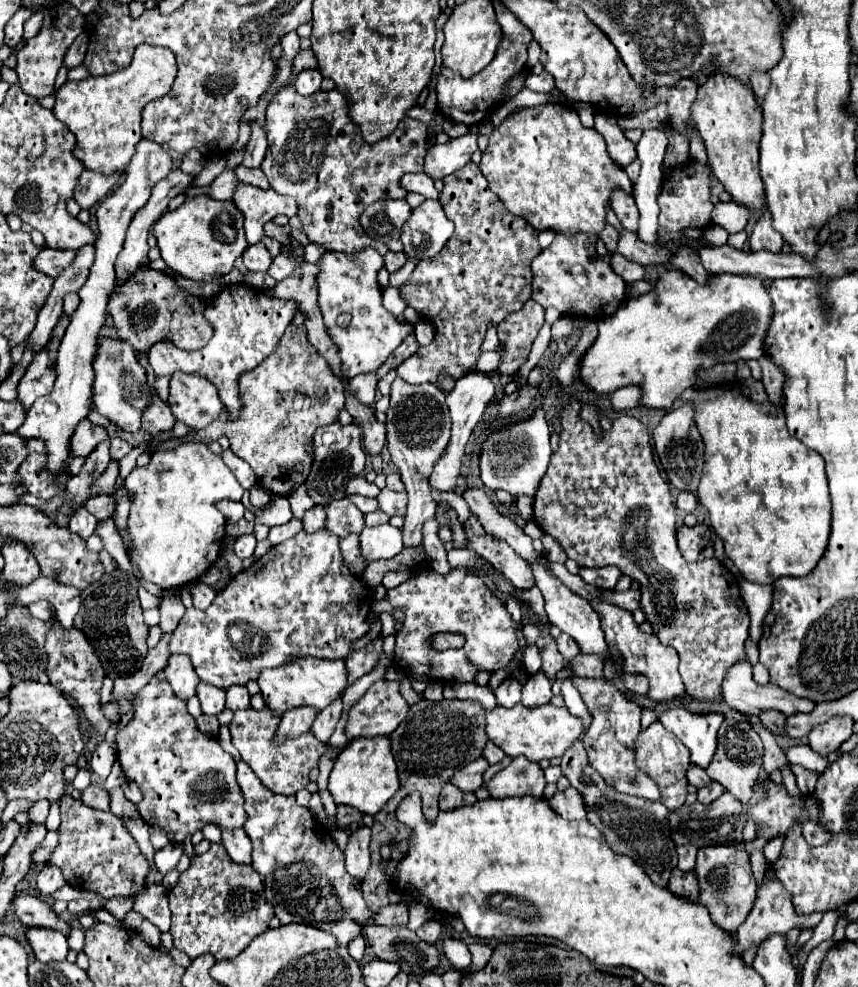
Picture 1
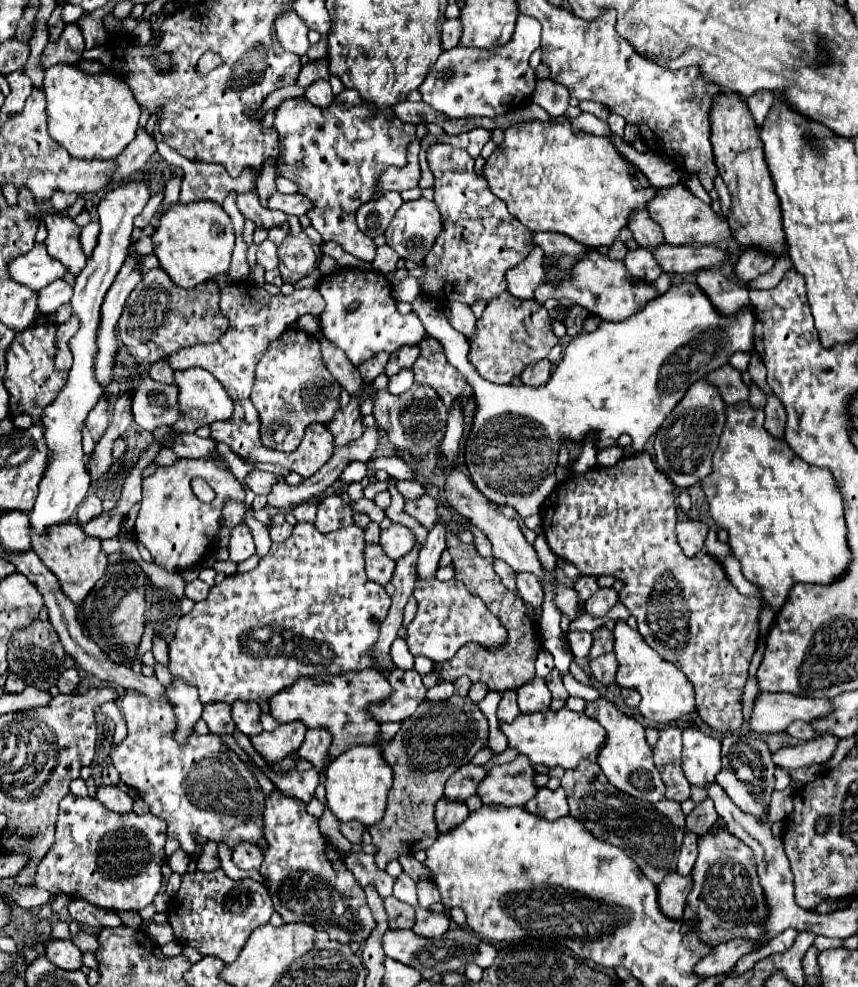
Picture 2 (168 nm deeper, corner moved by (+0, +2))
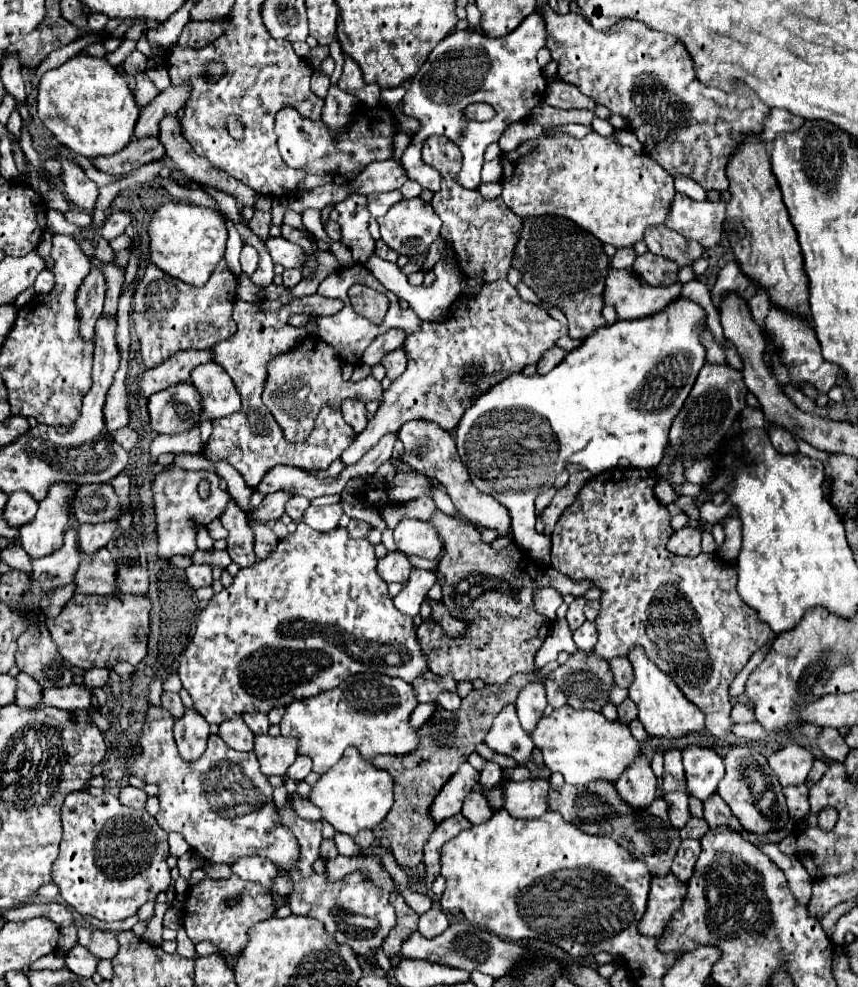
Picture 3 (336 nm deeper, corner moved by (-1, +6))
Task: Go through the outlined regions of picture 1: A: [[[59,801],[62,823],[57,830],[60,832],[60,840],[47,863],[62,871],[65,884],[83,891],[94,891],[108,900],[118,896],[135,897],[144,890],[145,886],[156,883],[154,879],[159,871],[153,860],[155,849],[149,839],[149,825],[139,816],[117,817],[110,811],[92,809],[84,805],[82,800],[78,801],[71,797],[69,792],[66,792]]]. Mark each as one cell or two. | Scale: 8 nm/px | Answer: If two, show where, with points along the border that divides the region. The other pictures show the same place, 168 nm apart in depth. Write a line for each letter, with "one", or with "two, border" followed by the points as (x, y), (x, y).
A: two, border (120, 817), (123, 827), (148, 863), (145, 885)

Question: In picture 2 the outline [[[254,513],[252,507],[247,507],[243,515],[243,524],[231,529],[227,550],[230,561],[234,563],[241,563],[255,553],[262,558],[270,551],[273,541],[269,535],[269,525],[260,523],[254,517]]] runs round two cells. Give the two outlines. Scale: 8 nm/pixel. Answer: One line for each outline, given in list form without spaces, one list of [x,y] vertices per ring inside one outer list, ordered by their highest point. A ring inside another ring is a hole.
[[[247,507],[243,515],[243,524],[248,525],[250,533],[255,543],[255,553],[258,557],[262,558],[268,554],[273,541],[269,535],[269,525],[260,523],[256,517],[254,517],[254,509]]]
[[[236,525],[230,532],[227,550],[230,561],[241,563],[255,554],[255,543],[248,525]]]

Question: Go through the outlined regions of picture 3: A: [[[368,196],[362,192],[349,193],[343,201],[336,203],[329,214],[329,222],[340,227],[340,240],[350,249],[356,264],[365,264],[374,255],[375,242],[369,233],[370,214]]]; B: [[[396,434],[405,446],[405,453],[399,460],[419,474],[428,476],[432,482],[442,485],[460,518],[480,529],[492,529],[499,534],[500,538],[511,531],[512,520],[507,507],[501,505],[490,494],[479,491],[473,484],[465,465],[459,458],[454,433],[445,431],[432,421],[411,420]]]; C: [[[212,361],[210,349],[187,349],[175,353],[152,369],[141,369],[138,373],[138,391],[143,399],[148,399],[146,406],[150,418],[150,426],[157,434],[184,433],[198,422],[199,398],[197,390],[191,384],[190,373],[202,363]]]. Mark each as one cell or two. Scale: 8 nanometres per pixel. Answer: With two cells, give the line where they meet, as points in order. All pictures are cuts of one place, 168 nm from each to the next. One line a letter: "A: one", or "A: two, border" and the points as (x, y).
A: one
B: one
C: two, border (188, 381), (162, 388), (153, 392), (147, 398)

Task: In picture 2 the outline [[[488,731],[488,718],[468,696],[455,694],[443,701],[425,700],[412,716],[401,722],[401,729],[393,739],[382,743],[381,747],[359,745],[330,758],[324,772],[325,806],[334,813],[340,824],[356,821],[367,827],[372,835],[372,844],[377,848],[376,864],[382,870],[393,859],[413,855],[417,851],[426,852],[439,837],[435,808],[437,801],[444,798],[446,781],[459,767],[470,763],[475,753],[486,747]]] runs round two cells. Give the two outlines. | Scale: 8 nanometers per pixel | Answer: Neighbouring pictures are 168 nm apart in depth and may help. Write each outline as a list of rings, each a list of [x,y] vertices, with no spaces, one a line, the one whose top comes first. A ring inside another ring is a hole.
[[[452,695],[449,699],[432,702],[425,700],[417,707],[416,712],[401,722],[401,729],[392,740],[382,743],[381,750],[386,764],[393,772],[393,786],[387,795],[385,816],[379,823],[368,829],[372,835],[372,844],[377,848],[375,853],[378,868],[385,870],[389,861],[402,856],[413,855],[417,851],[427,851],[439,837],[435,821],[437,801],[441,801],[445,794],[445,783],[459,767],[471,762],[475,753],[486,747],[488,743],[488,718],[482,713],[480,706],[472,703],[470,697]]]
[[[359,745],[330,758],[325,768],[325,806],[340,824],[356,821],[369,828],[385,816],[387,795],[393,786],[393,772],[379,746]]]

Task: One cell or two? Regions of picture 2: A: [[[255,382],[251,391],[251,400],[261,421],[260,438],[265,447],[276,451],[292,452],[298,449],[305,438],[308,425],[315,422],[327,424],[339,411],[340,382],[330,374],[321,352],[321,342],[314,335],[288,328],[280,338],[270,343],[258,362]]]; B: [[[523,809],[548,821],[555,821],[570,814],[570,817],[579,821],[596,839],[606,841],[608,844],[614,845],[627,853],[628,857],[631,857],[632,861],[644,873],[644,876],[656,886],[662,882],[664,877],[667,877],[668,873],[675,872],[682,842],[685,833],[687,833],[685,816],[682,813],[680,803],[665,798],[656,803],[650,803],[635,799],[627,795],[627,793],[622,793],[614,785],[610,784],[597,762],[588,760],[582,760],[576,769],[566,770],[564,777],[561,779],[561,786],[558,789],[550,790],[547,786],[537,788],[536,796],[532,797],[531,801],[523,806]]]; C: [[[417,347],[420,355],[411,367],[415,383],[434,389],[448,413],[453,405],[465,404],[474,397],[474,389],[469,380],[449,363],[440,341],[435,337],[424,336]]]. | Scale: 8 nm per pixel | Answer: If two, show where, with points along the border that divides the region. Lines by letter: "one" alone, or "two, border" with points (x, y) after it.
A: one
B: two, border (561, 785), (566, 799), (569, 813)
C: one

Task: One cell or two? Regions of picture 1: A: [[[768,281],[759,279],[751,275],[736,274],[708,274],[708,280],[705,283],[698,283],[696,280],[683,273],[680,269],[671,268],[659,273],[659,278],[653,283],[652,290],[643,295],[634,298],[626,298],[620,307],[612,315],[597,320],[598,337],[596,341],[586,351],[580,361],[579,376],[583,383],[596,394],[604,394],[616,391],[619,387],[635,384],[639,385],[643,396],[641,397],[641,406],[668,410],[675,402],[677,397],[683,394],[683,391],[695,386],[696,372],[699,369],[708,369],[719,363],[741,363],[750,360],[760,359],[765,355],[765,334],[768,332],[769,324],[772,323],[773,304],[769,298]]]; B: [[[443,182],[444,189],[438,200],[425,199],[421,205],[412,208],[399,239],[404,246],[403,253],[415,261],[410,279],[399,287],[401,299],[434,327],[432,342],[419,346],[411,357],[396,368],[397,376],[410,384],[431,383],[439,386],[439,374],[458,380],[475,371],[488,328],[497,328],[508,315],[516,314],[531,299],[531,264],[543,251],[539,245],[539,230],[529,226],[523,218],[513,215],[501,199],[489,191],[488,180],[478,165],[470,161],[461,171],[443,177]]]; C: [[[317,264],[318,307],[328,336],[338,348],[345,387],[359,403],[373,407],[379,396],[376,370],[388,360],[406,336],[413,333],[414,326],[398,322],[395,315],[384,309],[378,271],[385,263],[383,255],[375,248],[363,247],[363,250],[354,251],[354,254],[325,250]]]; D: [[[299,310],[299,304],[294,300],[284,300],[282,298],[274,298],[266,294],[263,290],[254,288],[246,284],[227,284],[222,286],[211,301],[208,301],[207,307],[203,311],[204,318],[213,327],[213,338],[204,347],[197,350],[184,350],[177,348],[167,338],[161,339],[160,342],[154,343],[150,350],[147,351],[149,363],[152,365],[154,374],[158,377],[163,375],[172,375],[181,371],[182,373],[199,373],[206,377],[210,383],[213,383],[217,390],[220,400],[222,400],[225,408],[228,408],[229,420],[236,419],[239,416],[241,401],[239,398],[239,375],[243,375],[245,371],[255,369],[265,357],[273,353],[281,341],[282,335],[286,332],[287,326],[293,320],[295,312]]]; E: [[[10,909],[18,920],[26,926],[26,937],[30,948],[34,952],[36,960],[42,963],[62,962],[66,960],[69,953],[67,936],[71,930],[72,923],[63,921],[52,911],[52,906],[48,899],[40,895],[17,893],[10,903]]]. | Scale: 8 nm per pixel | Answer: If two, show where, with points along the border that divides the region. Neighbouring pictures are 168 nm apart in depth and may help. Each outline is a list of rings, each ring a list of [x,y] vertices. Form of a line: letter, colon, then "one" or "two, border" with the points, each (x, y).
A: one
B: two, border (436, 200), (443, 208), (444, 213), (453, 222), (453, 232), (437, 254), (415, 261)
C: two, border (374, 373), (356, 374), (345, 381)
D: one
E: two, border (26, 928), (30, 926), (46, 926), (56, 929), (66, 936)

